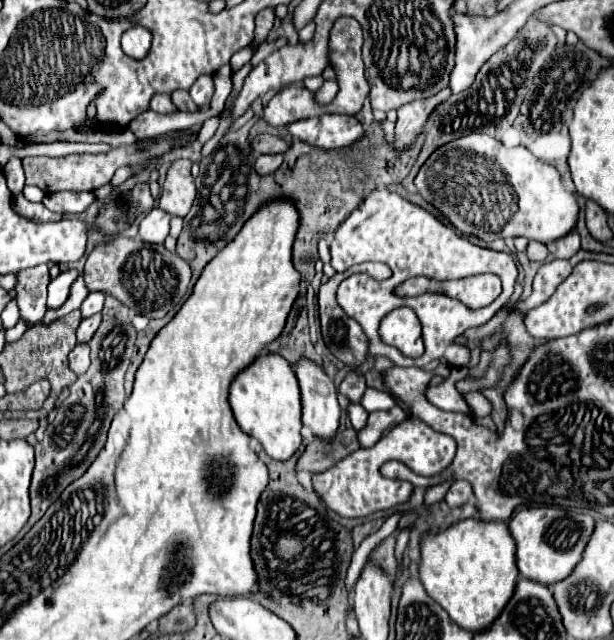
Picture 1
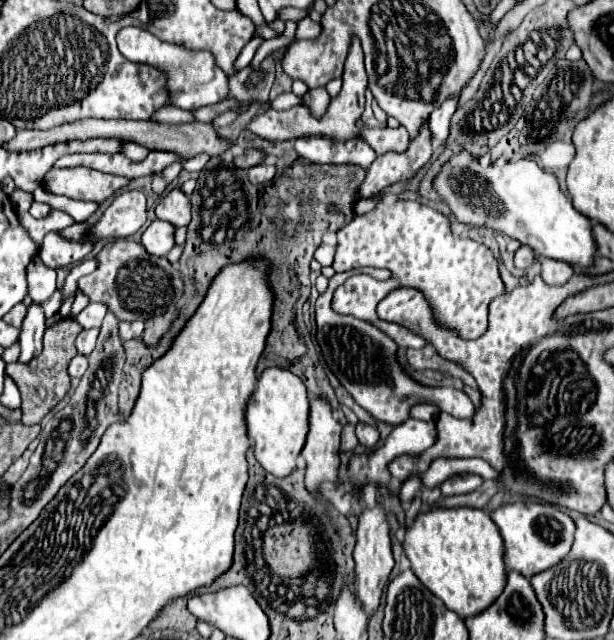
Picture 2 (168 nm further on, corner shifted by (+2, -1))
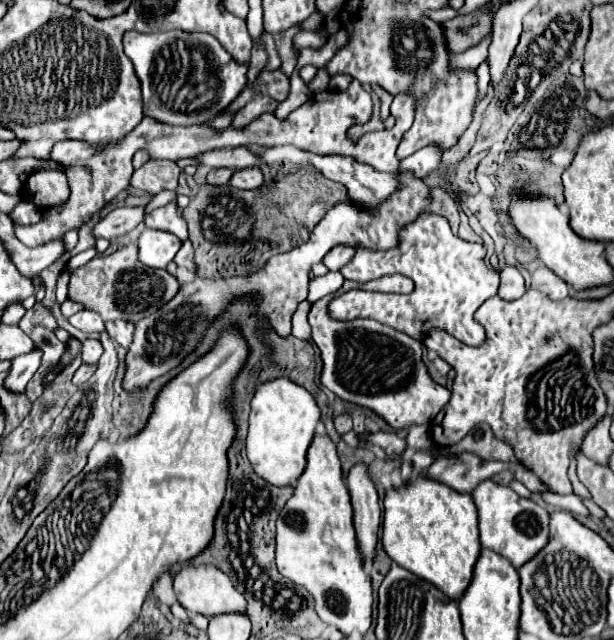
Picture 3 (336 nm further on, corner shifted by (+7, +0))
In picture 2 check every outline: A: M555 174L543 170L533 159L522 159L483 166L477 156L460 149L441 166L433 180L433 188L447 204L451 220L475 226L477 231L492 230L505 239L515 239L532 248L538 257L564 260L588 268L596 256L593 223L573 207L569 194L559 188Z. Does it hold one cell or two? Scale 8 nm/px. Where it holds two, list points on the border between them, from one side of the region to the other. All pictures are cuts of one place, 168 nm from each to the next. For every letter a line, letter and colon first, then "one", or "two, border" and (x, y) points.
A: one

